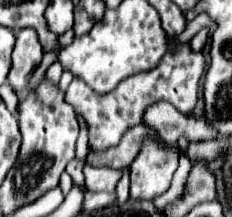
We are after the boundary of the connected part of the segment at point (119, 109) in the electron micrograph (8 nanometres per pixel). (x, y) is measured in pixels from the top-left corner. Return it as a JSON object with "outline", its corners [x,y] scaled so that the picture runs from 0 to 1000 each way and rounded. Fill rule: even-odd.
{"outline":[[[772,207],[763,244],[711,244],[703,281],[634,327],[634,336],[591,336],[547,364],[530,364],[478,429],[427,438],[392,401],[358,392],[358,373],[315,364],[297,392],[297,447],[280,465],[315,484],[332,521],[366,539],[384,567],[384,677],[392,696],[461,696],[470,677],[513,668],[522,631],[539,622],[547,594],[616,567],[616,521],[634,512],[642,484],[677,465],[720,465],[780,521],[815,530],[858,456],[858,382],[866,355],[892,327],[892,281],[875,244],[841,244],[823,207]]]}

